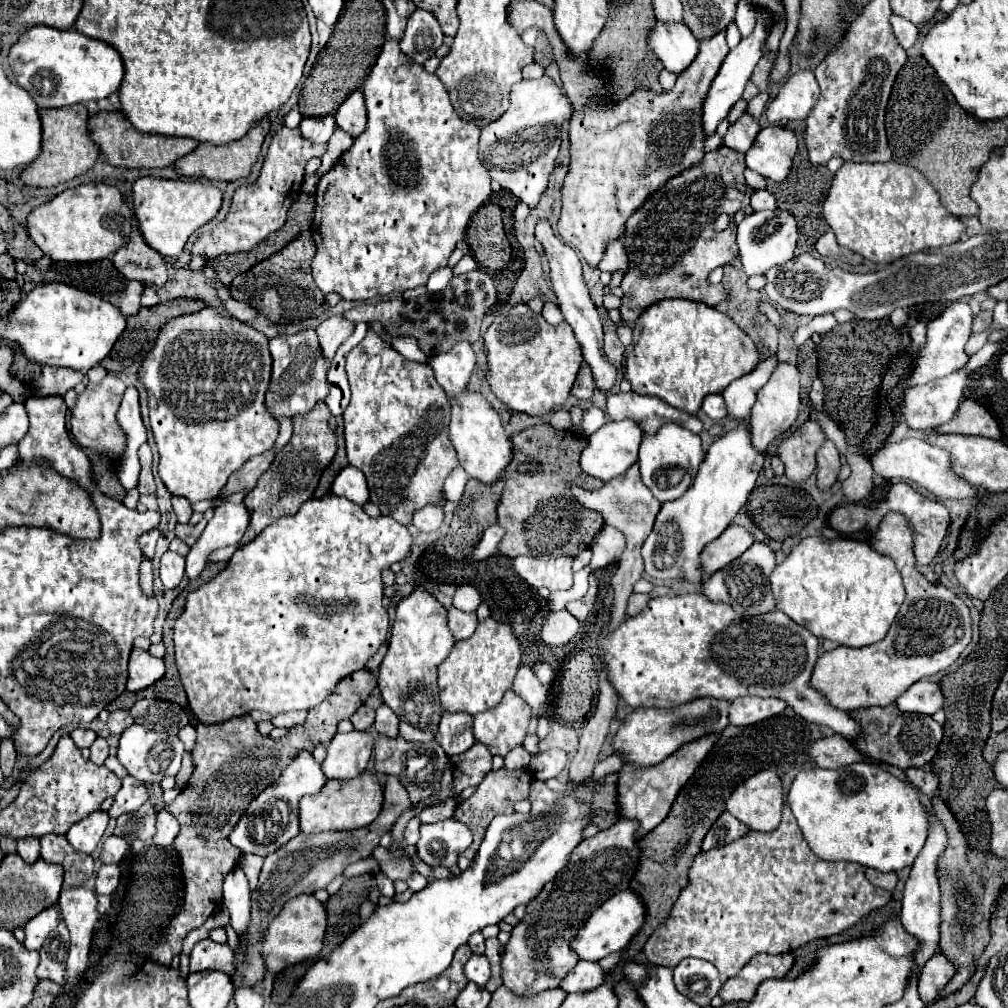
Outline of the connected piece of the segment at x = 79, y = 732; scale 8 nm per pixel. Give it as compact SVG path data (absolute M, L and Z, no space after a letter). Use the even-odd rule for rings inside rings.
M74 729L74 731L70 733L70 737L72 737L72 741L76 743L76 747L80 747L80 749L88 749L88 747L94 743L96 733L90 731L90 729Z

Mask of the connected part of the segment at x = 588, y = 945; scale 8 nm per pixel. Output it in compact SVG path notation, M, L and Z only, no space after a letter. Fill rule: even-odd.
M630 889L620 891L620 893L612 895L612 899L604 901L590 915L590 919L584 923L584 927L570 939L570 949L578 955L578 959L596 963L610 953L622 951L628 945L628 941L634 937L634 933L642 927L642 923L644 923L644 905L640 903L640 897L634 895L634 891L630 891Z

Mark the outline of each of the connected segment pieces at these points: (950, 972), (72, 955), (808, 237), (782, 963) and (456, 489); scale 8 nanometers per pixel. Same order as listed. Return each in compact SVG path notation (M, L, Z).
M942 953L932 955L920 973L920 999L924 1003L932 1003L932 999L936 999L944 991L954 975L956 967L948 959L944 959Z
M86 887L64 889L58 897L58 907L62 911L64 923L70 931L70 951L68 951L68 985L64 993L70 991L88 965L88 951L92 941L92 931L98 921L96 893Z
M800 141L798 153L796 153L796 157L792 161L792 169L790 169L788 177L782 183L768 181L768 185L766 185L766 189L770 193L774 193L776 203L778 203L778 209L788 209L788 213L794 215L794 219L798 223L798 233L800 233L800 239L798 239L798 245L800 247L812 247L824 235L824 231L828 229L828 223L822 217L822 203L826 199L826 193L830 189L830 183L832 183L832 173L828 171L828 167L826 165L812 167L808 163L804 145Z
M792 953L784 955L756 955L752 957L736 977L730 977L722 983L718 995L722 1001L750 1001L758 985L764 979L782 979L794 963Z
M458 467L456 471L452 471L452 477L446 479L446 483L444 483L444 495L446 495L446 499L450 503L454 503L454 501L458 501L462 497L466 481L468 481L468 475L464 473L462 467Z

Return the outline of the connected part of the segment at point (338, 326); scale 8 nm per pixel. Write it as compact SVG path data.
M334 315L330 319L326 319L318 329L318 341L320 341L320 349L322 349L322 355L328 363L332 363L334 355L336 355L336 349L340 347L340 343L344 343L354 331L354 325L348 323L342 315Z

